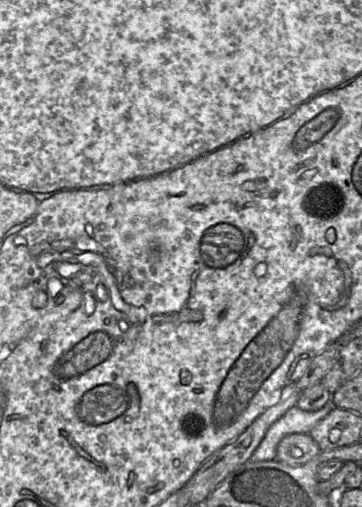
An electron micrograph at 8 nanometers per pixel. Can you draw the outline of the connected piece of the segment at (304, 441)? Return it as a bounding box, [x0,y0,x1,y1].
[276,433,320,467]

